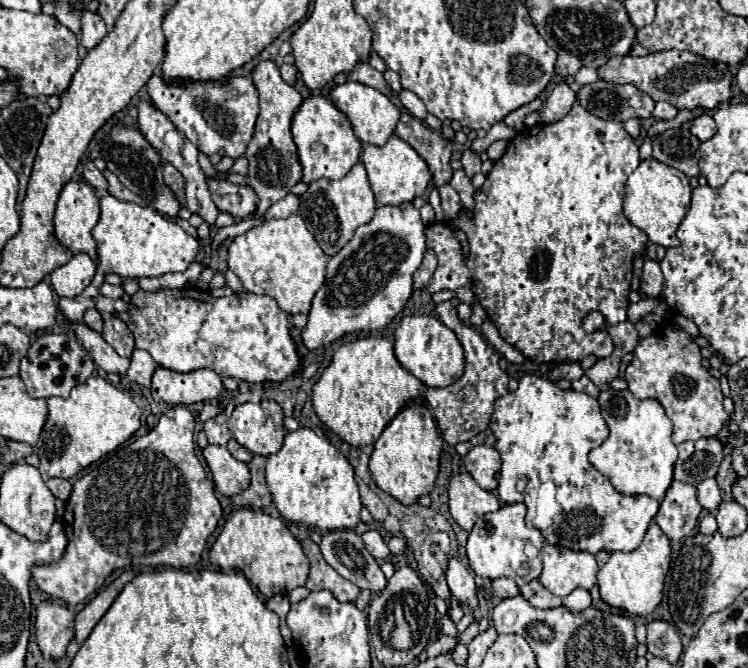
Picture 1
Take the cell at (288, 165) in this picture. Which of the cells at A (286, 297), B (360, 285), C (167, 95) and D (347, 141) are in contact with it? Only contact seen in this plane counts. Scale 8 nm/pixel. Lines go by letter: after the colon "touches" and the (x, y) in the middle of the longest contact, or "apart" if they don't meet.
A: touches (250, 229)
B: apart
C: touches (257, 115)
D: touches (294, 140)

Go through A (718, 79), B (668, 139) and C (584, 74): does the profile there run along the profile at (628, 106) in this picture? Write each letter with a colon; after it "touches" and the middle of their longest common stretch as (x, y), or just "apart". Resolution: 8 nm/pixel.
A: touches (632, 85)
B: apart
C: touches (589, 83)

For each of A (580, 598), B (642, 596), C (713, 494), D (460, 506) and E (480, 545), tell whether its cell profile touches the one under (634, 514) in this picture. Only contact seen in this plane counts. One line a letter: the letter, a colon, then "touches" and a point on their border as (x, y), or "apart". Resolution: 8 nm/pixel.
A: apart
B: touches (638, 546)
C: apart
D: touches (498, 497)
E: touches (524, 518)

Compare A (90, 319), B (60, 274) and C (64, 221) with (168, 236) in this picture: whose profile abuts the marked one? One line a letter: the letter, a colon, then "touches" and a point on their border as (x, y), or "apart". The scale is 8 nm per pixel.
A: touches (85, 311)
B: touches (84, 290)
C: touches (92, 230)

